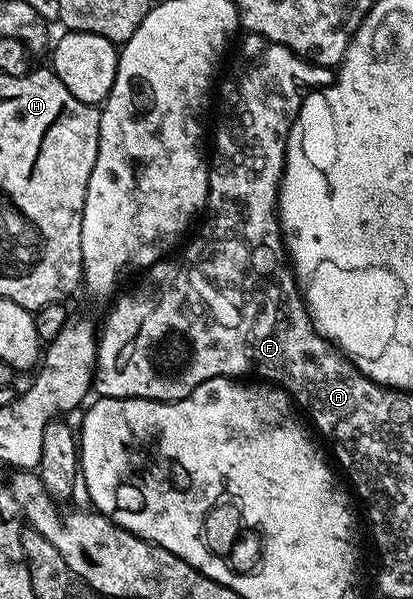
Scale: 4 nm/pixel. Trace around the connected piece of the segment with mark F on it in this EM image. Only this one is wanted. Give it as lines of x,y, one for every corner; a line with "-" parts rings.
247,33
245,37
234,58
230,79
222,86
214,158
212,154
208,162
210,215
202,226
194,255
184,259
182,266
171,260
157,262
141,275
142,283
135,290
119,293
113,299
114,307
107,312
106,323
98,334
98,362
94,365
92,387
95,395
179,402
208,380
238,380
243,377
241,374
259,374
259,379
277,384
290,395
298,386
310,386
310,358
334,358
339,351
315,330
306,311
277,216
286,145
302,99
309,91
332,85
336,74
329,66
317,66
293,54
284,44
269,42
258,34

